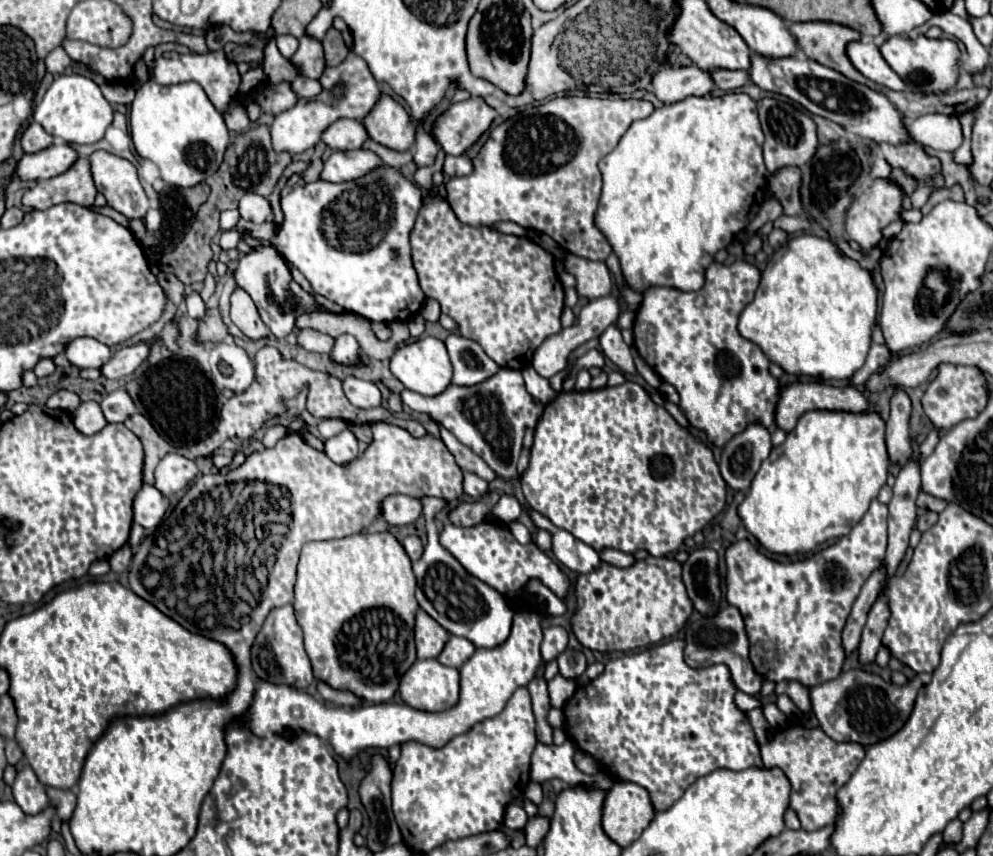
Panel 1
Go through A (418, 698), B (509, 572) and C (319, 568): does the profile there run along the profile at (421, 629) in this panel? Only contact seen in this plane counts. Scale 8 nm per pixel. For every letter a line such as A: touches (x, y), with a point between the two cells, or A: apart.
A: touches (426, 658)
B: apart
C: touches (413, 634)

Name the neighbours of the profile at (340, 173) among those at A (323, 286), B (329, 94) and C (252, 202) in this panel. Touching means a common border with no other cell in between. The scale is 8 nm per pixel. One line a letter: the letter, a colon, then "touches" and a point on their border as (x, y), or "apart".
A: touches (350, 179)
B: apart
C: apart

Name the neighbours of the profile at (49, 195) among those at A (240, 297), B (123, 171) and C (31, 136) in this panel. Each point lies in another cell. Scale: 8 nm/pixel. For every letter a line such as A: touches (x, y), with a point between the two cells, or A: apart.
A: apart
B: touches (91, 174)
C: apart

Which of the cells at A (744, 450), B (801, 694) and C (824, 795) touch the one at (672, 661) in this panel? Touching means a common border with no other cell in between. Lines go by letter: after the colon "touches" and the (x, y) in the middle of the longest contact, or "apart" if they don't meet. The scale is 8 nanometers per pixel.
A: apart
B: apart
C: touches (760, 755)

